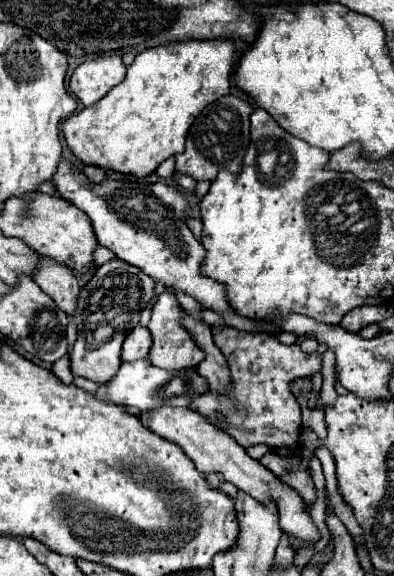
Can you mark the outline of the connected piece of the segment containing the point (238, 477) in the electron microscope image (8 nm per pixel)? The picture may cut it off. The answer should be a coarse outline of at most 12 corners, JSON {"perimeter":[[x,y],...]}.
{"perimeter":[[190,408],[140,420],[178,444],[202,474],[220,472],[262,504],[280,530],[322,538],[298,492]]}

